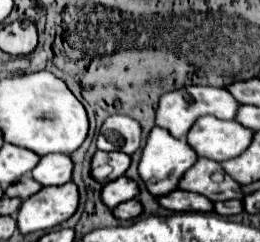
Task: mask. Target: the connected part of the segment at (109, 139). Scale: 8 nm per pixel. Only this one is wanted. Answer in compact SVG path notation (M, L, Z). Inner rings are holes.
M110 116L100 128L98 134L98 150L116 150L124 154L134 154L140 148L142 126L138 120L130 116Z

